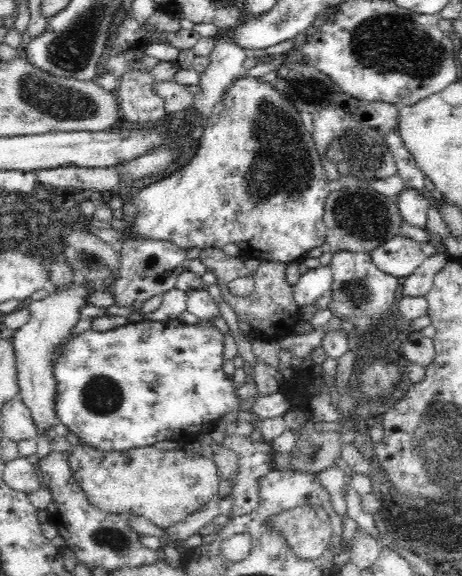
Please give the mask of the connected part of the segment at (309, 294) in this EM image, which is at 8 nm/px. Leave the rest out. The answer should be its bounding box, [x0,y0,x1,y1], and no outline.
[292,265,333,307]

